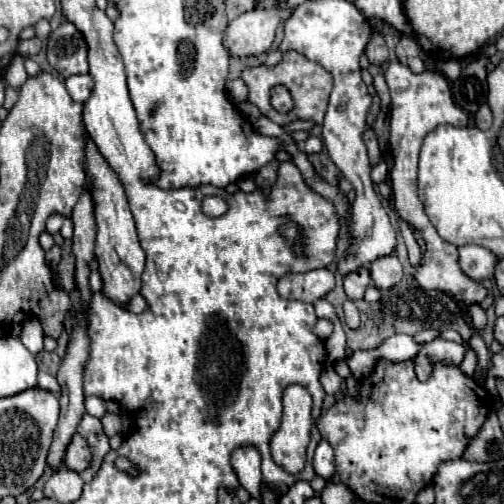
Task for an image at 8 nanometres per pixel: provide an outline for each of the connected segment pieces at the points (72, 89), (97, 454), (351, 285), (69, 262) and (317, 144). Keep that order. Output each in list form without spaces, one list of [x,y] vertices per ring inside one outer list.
[[[73,75],[73,77],[65,79],[65,87],[67,87],[69,95],[73,97],[73,101],[85,103],[91,95],[93,79],[91,79],[91,75]]]
[[[89,413],[83,415],[83,419],[81,419],[79,427],[77,427],[77,433],[83,435],[83,437],[89,441],[91,451],[93,451],[93,463],[91,463],[91,467],[85,469],[85,471],[80,474],[81,479],[83,479],[85,483],[89,483],[89,479],[93,479],[93,475],[99,471],[99,465],[101,465],[103,457],[105,457],[107,451],[109,451],[109,439],[107,439],[107,435],[105,435],[105,431],[103,431],[101,421],[99,421],[97,417],[89,415]]]
[[[359,267],[359,269],[355,269],[353,273],[345,275],[343,283],[345,283],[345,293],[347,293],[349,299],[363,299],[365,289],[367,289],[367,285],[371,283],[369,269],[367,269],[367,267]]]
[[[67,239],[63,245],[63,257],[57,265],[57,275],[59,275],[59,281],[63,285],[65,291],[73,291],[75,289],[75,283],[73,283],[73,273],[75,273],[75,257],[73,257],[73,251],[71,251],[71,241]]]
[[[309,135],[305,141],[297,143],[297,147],[299,147],[299,151],[303,151],[303,153],[319,153],[323,145],[321,145],[321,141],[319,141],[317,137]]]

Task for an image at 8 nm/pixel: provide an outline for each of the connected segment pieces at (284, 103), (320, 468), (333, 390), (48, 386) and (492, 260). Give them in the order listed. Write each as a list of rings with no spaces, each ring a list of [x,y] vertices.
[[[275,85],[271,89],[271,105],[279,111],[279,113],[289,113],[294,107],[293,97],[287,91],[287,87],[283,85]]]
[[[321,441],[315,449],[315,459],[313,459],[315,473],[323,477],[325,481],[331,481],[335,475],[335,459],[333,459],[333,449],[329,447],[327,441]]]
[[[329,367],[329,369],[325,369],[325,371],[321,373],[321,385],[323,385],[323,389],[325,389],[329,395],[337,395],[337,393],[341,391],[341,387],[343,387],[343,379],[335,373],[333,367]]]
[[[39,370],[39,372],[38,372],[37,387],[44,389],[44,390],[51,391],[53,393],[60,393],[60,391],[61,391],[56,377],[49,375],[47,373],[44,373],[41,370]]]
[[[463,245],[459,249],[459,263],[461,269],[471,279],[489,279],[497,265],[497,257],[493,251],[479,247],[479,245]]]

